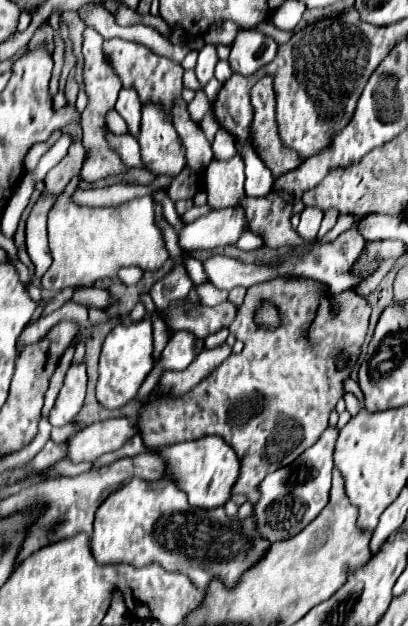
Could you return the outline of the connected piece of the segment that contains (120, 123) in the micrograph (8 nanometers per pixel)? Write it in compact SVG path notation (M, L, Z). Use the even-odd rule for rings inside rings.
M112 110L106 118L108 118L110 132L114 132L114 134L128 134L128 124L116 114L116 110Z

